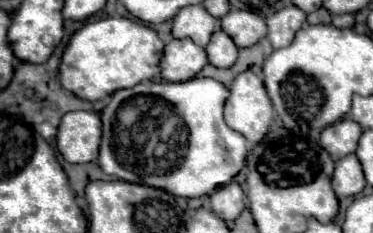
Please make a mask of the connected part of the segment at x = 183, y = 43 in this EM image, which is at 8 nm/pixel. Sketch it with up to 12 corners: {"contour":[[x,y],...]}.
{"contour":[[188,39],[164,47],[162,77],[188,81],[208,63]]}

